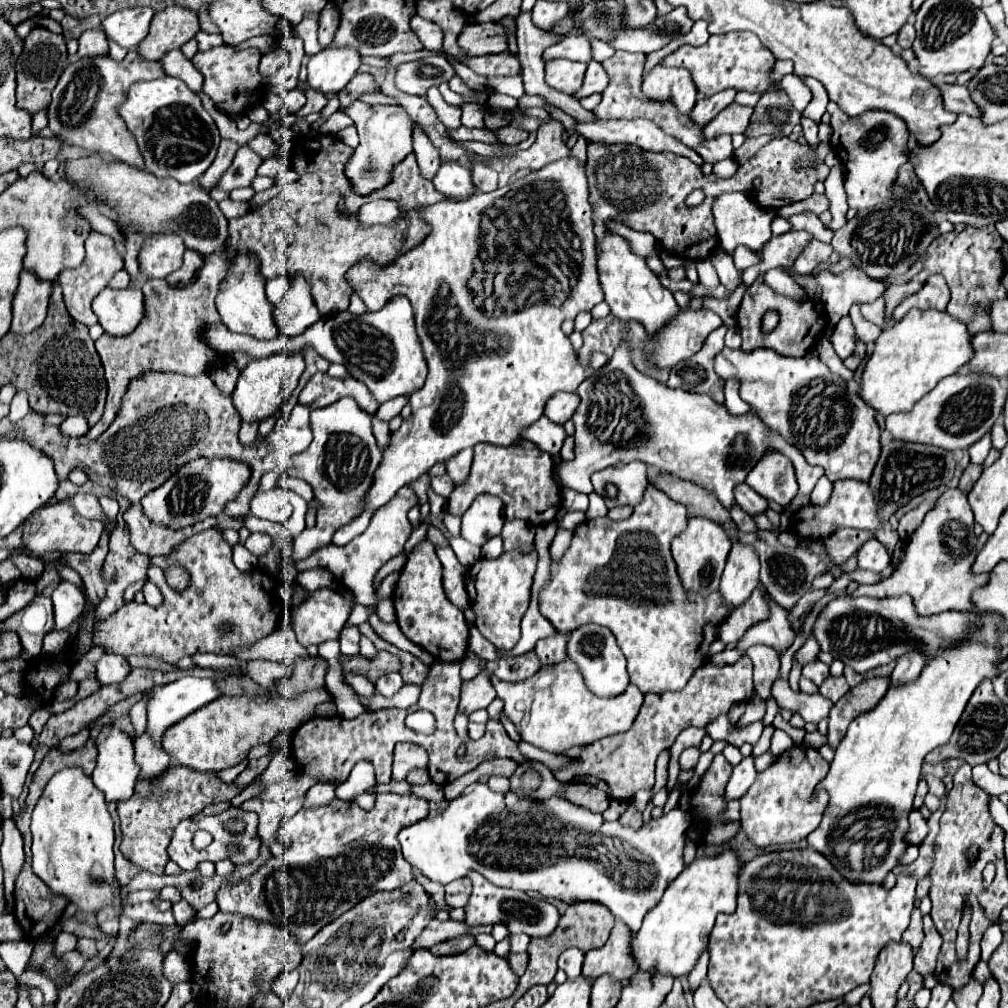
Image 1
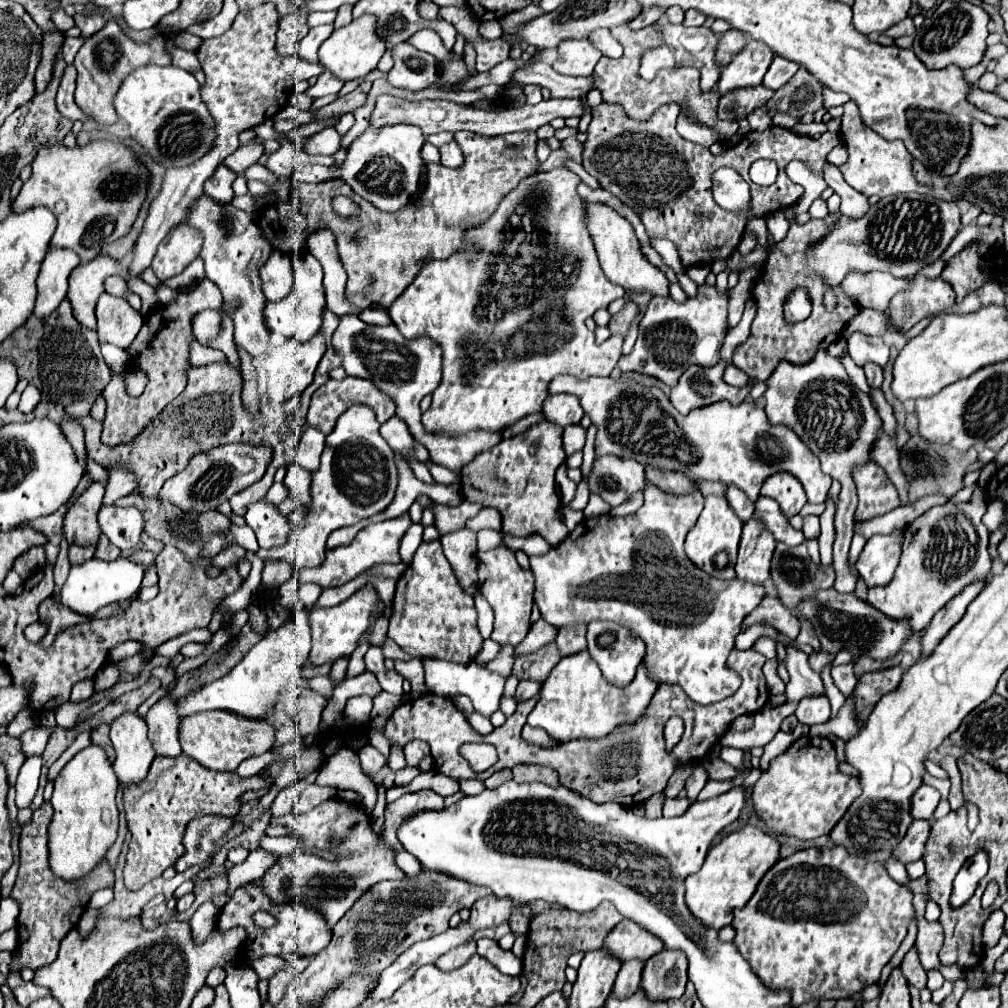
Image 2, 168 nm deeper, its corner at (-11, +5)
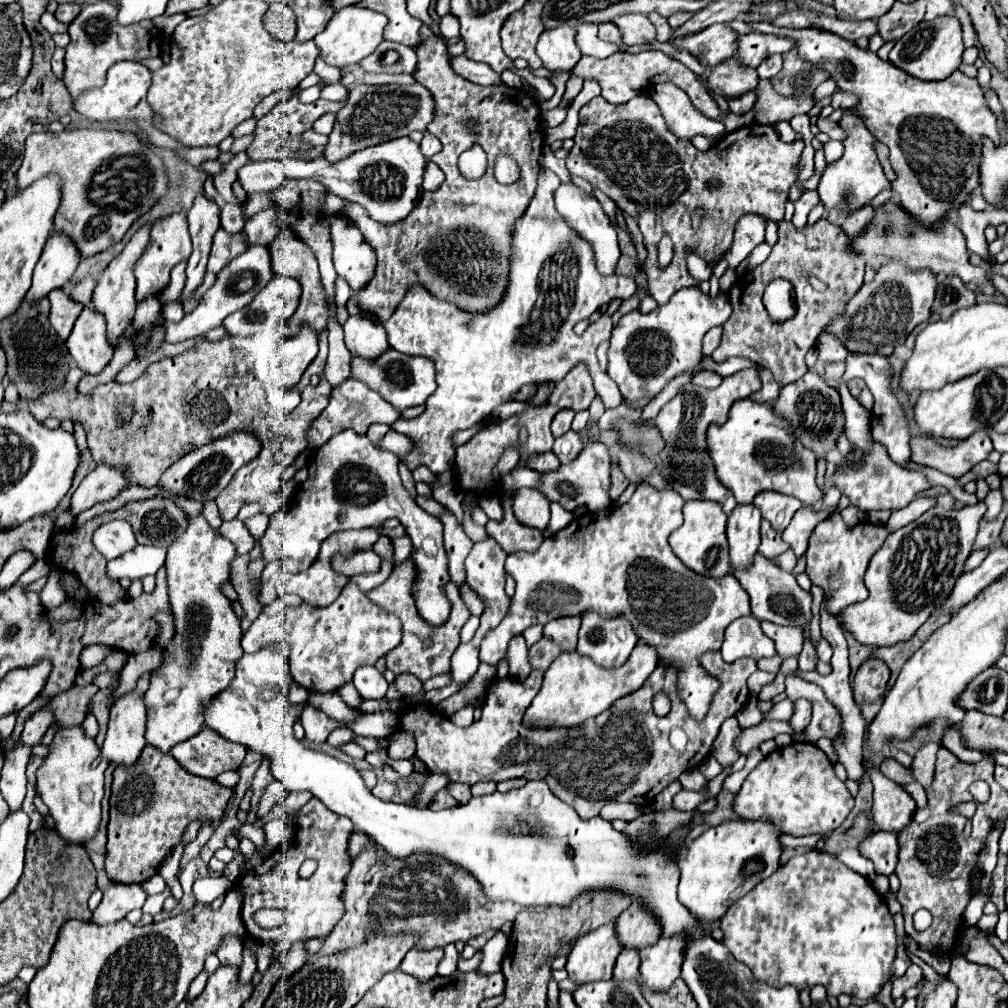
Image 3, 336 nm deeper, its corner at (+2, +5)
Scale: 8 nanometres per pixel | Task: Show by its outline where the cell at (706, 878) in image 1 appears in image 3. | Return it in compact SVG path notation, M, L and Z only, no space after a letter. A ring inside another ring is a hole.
M731 820L711 826L691 842L681 858L679 902L705 922L717 922L727 908L779 868L779 830L767 820Z

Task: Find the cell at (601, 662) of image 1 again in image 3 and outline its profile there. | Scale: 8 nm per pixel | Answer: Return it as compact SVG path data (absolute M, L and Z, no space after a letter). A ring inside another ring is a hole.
M585 612L579 628L577 652L589 656L601 668L619 668L631 656L637 636L629 620L601 618Z

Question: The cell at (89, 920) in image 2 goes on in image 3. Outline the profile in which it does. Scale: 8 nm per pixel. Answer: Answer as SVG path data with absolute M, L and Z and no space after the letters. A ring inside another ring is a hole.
M115 884L107 890L103 890L103 900L101 904L93 910L91 922L95 924L111 924L121 918L125 918L127 912L142 908L147 898L147 892L143 890L141 884Z

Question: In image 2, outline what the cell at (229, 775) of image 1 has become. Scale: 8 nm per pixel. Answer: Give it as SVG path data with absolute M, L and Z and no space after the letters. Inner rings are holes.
M272 750L262 754L262 756L258 756L258 758L248 758L248 760L244 760L238 766L236 774L238 776L256 776L256 774L260 774L270 764L270 760L272 760Z

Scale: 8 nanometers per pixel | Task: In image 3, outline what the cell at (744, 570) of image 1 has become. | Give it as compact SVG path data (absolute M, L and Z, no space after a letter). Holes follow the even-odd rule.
M753 504L737 506L731 512L727 520L731 570L745 570L753 566L759 540L761 540L759 524L761 524L761 512Z

